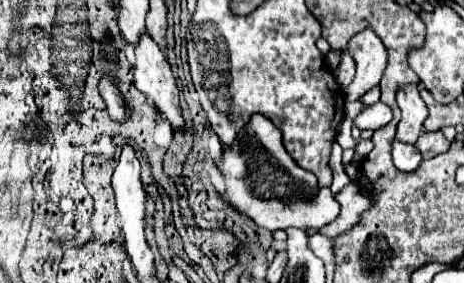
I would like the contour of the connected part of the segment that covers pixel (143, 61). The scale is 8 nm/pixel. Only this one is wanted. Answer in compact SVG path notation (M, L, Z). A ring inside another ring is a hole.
M145 32L139 40L139 46L135 48L135 86L153 100L155 108L169 120L169 124L173 126L175 132L183 132L185 130L185 118L181 116L181 106L179 106L179 88L177 82L173 78L171 66L167 62L165 52L153 42L153 38Z

